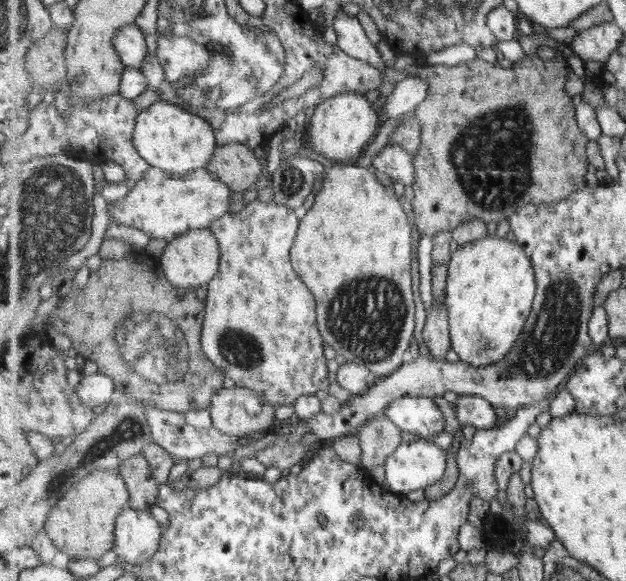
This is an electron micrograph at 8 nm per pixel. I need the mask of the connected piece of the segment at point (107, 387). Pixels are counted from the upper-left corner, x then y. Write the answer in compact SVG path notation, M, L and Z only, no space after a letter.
M98 371L92 375L82 376L75 392L83 405L91 409L101 404L109 404L118 391L113 377Z

